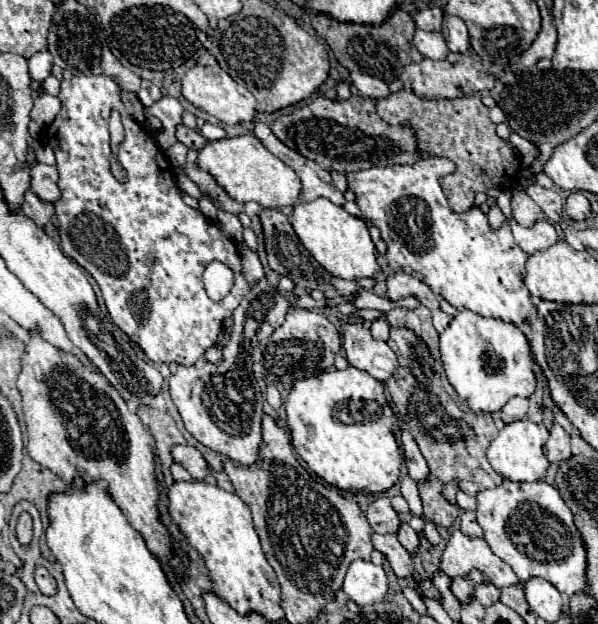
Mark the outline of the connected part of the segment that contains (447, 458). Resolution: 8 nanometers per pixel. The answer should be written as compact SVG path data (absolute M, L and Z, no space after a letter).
M391 328L389 346L397 354L399 368L385 382L385 386L391 392L391 398L397 404L401 420L407 424L409 432L413 434L421 454L425 456L429 470L431 470L431 480L419 482L419 492L421 492L421 500L423 500L423 516L425 516L425 520L431 520L425 523L422 535L432 545L437 545L442 538L435 524L437 526L453 526L459 516L459 506L451 506L441 496L443 486L449 480L459 478L461 490L465 494L477 494L481 490L495 488L503 482L503 476L499 476L485 458L485 450L487 450L489 442L497 436L497 428L489 414L487 416L473 414L473 412L465 414L459 410L459 406L453 402L453 398L445 392L445 388L441 384L441 376L435 372L435 362L433 362L429 350L425 348L423 340L417 338L411 330Z

